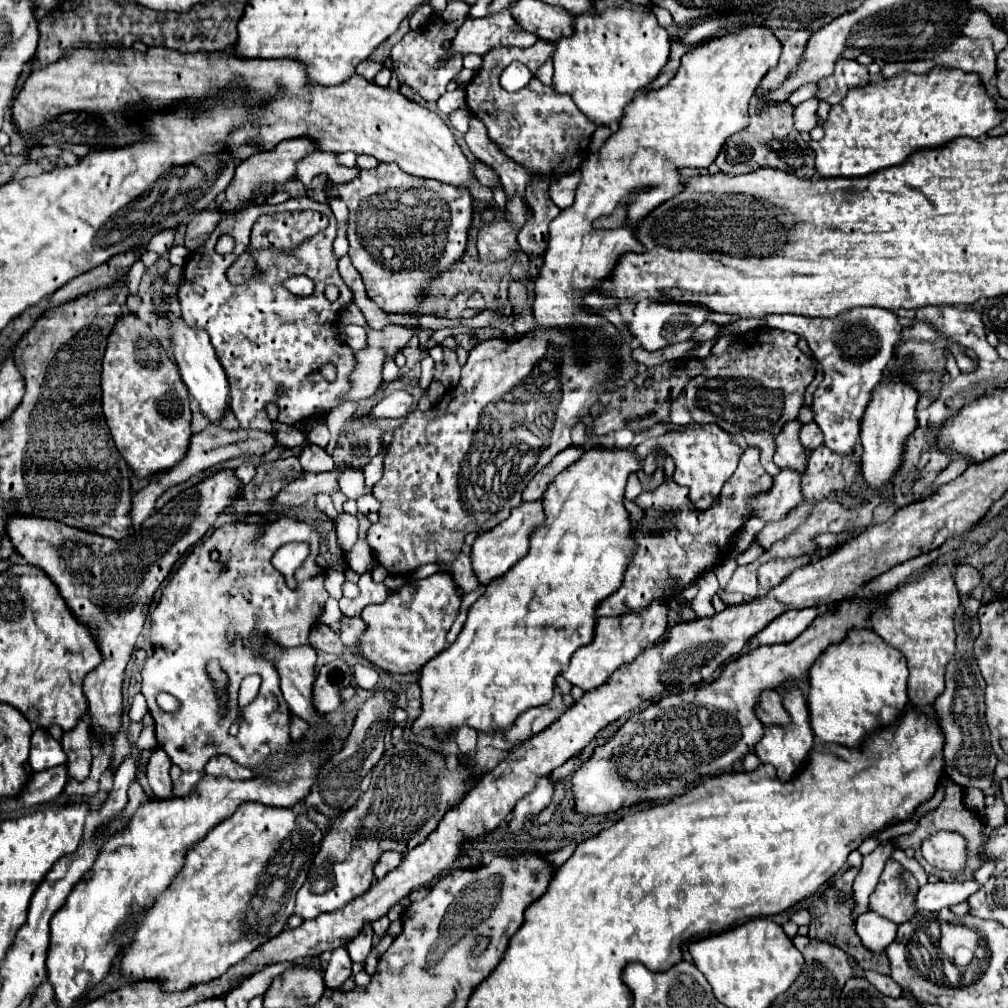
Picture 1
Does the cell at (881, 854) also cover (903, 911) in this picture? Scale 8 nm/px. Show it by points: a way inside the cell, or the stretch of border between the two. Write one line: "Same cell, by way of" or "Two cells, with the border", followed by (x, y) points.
Two cells, with the border (870, 910), (869, 901), (871, 893), (873, 893), (875, 887), (877, 886), (877, 883), (879, 882), (879, 877), (883, 872), (887, 859), (890, 858)

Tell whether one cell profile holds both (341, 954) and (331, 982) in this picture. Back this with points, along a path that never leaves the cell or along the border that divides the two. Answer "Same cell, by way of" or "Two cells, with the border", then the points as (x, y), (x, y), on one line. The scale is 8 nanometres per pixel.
Same cell, by way of (335, 966), (330, 981)

